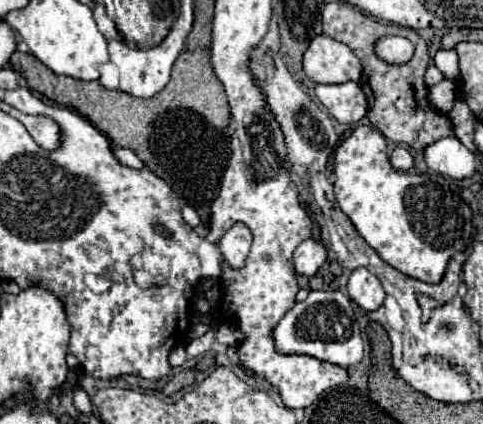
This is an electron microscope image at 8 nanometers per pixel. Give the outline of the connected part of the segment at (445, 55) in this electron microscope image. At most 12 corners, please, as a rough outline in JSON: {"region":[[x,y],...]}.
{"region":[[439,49],[435,67],[451,81],[459,79],[457,53]]}

